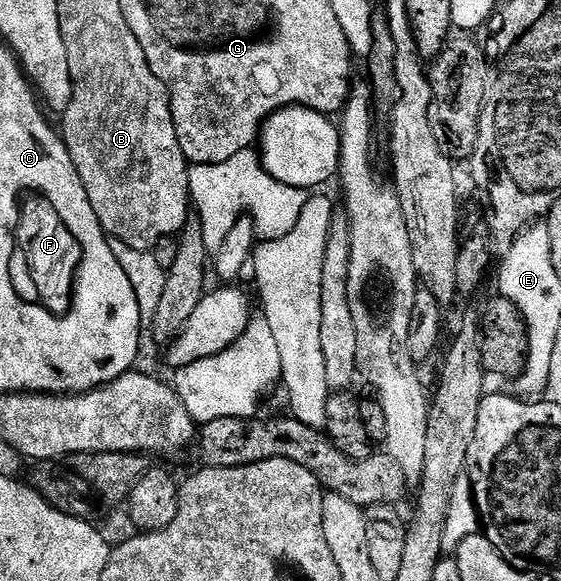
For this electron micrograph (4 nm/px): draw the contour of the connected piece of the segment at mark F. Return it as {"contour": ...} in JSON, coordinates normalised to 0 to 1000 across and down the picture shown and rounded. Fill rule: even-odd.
{"contour":[[[80,336],[53,339],[59,341],[46,341],[39,348],[29,399],[30,418],[39,437],[45,435],[68,520],[87,539],[114,544],[130,522],[130,489],[146,446],[146,429],[127,398],[105,377],[100,348]]]}

